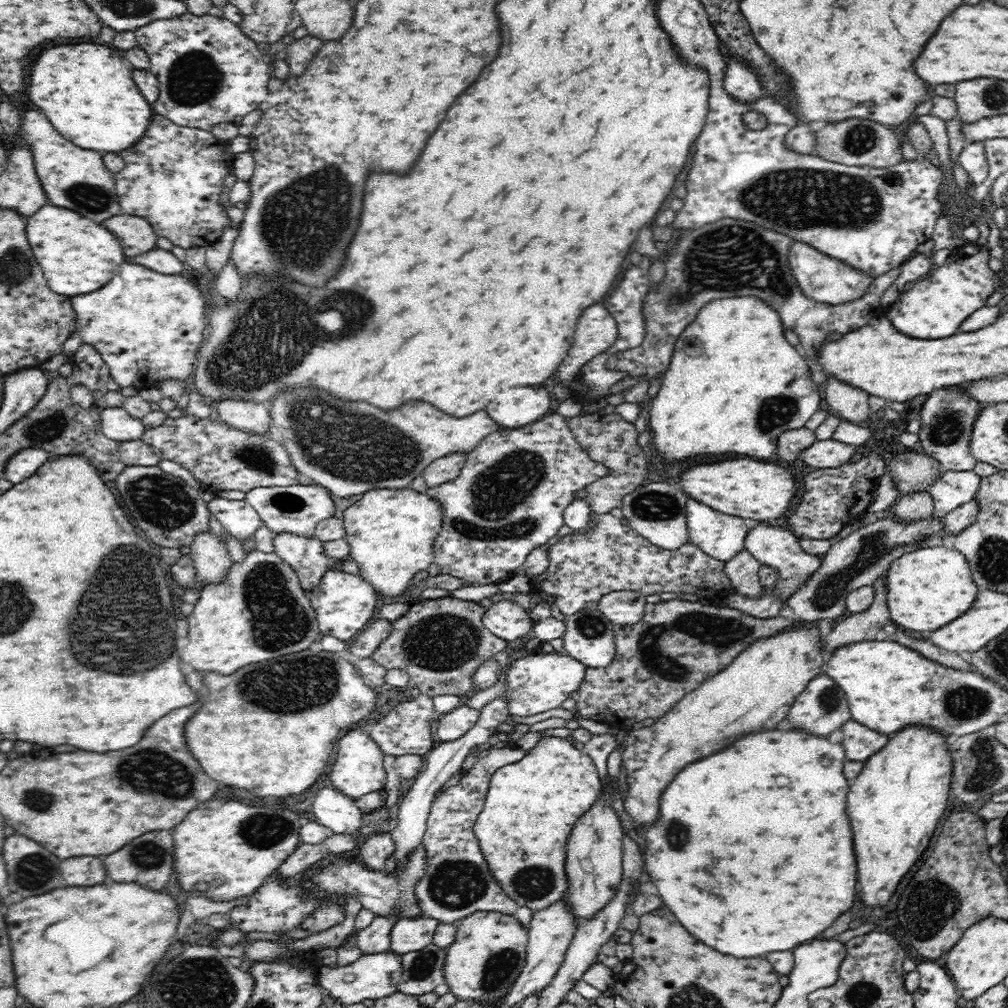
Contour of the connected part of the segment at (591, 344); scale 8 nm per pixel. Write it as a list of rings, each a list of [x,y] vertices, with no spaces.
[[[594,304],[586,308],[578,320],[574,344],[568,352],[568,358],[556,372],[556,380],[561,385],[568,386],[589,360],[614,344],[617,334],[617,322],[604,306]]]

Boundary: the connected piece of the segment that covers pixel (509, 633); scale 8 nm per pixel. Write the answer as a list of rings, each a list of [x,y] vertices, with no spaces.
[[[504,599],[486,610],[483,623],[496,637],[510,642],[532,634],[534,620],[518,603]]]

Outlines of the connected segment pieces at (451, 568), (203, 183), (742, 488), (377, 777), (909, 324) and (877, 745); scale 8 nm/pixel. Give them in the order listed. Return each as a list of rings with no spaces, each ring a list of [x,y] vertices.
[[[556,412],[545,415],[542,419],[517,429],[499,428],[496,432],[491,432],[476,445],[472,452],[466,455],[464,466],[454,480],[434,488],[427,488],[425,494],[440,503],[443,513],[441,530],[434,544],[435,563],[442,569],[442,574],[448,574],[449,576],[468,581],[471,585],[488,585],[508,579],[515,574],[515,571],[520,566],[523,566],[526,562],[526,557],[532,553],[532,550],[546,545],[548,540],[554,538],[560,532],[560,528],[565,526],[564,510],[576,498],[582,496],[584,489],[589,484],[592,484],[592,481],[604,478],[610,473],[611,470],[608,467],[589,457],[589,454],[582,448],[582,445],[576,440],[574,433],[569,429],[567,418]]]
[[[160,114],[152,116],[148,132],[141,138],[138,144],[120,152],[126,168],[114,174],[116,194],[120,194],[120,206],[126,214],[148,220],[158,236],[169,238],[174,245],[184,249],[208,244],[232,227],[227,215],[228,206],[220,204],[222,181],[230,173],[230,159],[225,154],[226,141],[218,140],[210,131],[201,128],[180,126]]]
[[[748,456],[708,464],[692,464],[680,474],[679,484],[685,494],[716,511],[760,523],[785,520],[798,490],[798,482],[790,469]]]
[[[348,730],[345,736],[338,742],[338,752],[330,771],[330,784],[337,792],[356,802],[365,794],[382,791],[385,789],[386,772],[382,765],[384,753],[380,750],[376,741],[368,735],[368,730]]]
[[[967,242],[950,253],[947,263],[938,267],[927,279],[915,281],[912,289],[905,290],[888,307],[887,319],[896,331],[922,340],[943,339],[958,333],[960,324],[986,305],[986,299],[998,291],[996,272],[988,266],[988,247]]]
[[[856,721],[845,722],[842,726],[844,737],[841,740],[847,760],[866,762],[873,754],[880,752],[888,744],[890,735],[876,732]]]

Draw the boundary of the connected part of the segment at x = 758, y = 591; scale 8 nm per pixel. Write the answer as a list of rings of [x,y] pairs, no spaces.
[[[746,550],[740,552],[725,562],[724,573],[730,578],[731,587],[742,597],[758,599],[764,595],[764,588],[759,584],[759,572],[761,564]]]

